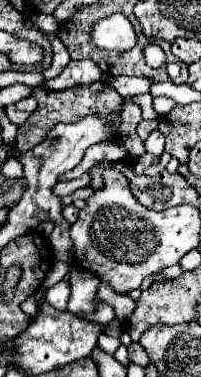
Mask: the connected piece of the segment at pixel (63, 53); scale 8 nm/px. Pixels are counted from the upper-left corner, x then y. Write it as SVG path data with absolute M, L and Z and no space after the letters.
M46 33L48 40L53 49L52 67L44 71L44 77L46 79L54 79L56 75L60 75L64 71L64 67L70 63L70 55L68 55L68 49L54 34Z

